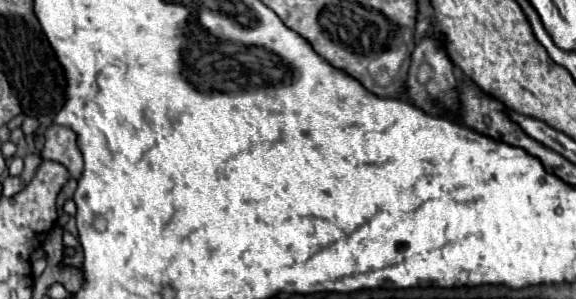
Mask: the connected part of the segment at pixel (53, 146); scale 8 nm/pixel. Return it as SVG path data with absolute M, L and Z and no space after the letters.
M51 124L45 130L45 148L43 148L43 160L55 160L71 172L71 176L77 180L83 172L83 156L77 146L77 134L67 126Z

